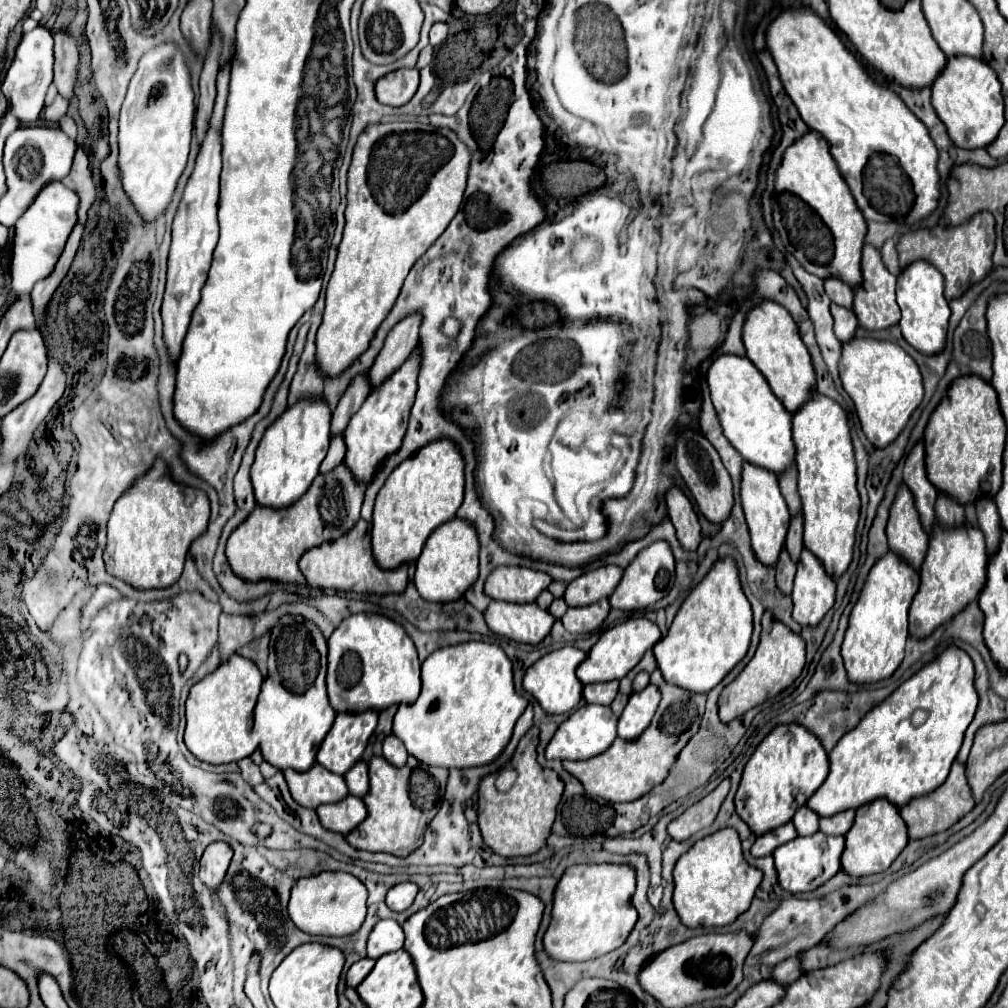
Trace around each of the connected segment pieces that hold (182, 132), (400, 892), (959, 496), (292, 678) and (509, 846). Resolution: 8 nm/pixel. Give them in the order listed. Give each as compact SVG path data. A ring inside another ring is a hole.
M161 43L141 59L129 83L117 135L121 187L145 223L159 219L173 199L189 155L187 145L191 145L193 137L193 117L193 89L183 53L171 43Z
M399 883L395 887L389 889L387 893L387 907L393 911L405 911L411 907L411 903L415 901L417 895L417 885L415 883Z
M979 375L955 379L945 397L939 401L925 427L925 465L929 481L943 493L953 495L959 503L975 501L979 495L995 495L1001 489L1005 421L999 411L997 393ZM987 485L991 489L987 489Z
M287 615L271 631L269 647L269 675L255 705L255 731L261 739L259 749L263 759L279 771L295 769L303 773L313 767L319 745L335 721L335 711L325 691L327 641L313 623Z
M533 741L529 743L521 743L517 755L511 759L511 765L517 769L519 777L515 781L515 785L501 793L495 789L495 779L483 779L481 781L481 787L479 787L479 801L477 801L477 815L479 815L479 829L481 829L481 835L483 835L483 841L487 847L491 847L497 855L501 857L525 857L525 855L533 855L537 853L541 847L545 847L545 841L551 833L551 825L555 821L555 811L557 811L557 805L561 801L561 795L563 795L563 781L559 779L559 775L553 771L553 769L545 769L537 763L537 753L535 753L535 745L527 749L527 745L531 745Z

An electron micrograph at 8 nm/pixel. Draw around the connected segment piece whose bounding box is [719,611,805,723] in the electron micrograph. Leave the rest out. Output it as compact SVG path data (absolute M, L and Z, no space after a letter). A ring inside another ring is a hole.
M769 611L763 613L763 631L759 647L747 667L731 681L719 695L719 719L723 723L733 721L751 707L775 697L785 687L789 687L803 671L805 665L805 641L801 635L795 635L785 623L775 619Z

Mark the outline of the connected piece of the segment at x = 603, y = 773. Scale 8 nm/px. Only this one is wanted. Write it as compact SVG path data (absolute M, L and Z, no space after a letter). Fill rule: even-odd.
M659 669L651 673L651 683L657 683L663 699L659 703L657 715L653 717L651 725L637 739L625 741L617 737L609 747L609 751L589 761L581 761L581 763L563 761L563 767L583 783L585 795L603 797L607 801L635 801L647 795L653 787L665 781L671 765L677 759L677 753L689 743L693 733L697 733L705 711L707 695L691 693L677 685L669 685ZM677 727L679 727L679 735L677 735Z

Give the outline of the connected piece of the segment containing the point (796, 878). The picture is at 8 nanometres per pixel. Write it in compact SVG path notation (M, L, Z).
M821 831L809 837L797 837L791 843L777 847L777 851L773 851L773 859L775 859L775 869L779 873L779 885L789 893L805 893L817 889L841 869L843 849L845 849L845 839L841 835L829 837Z

